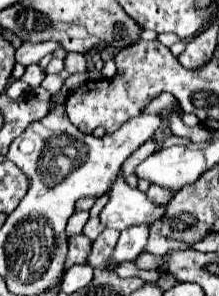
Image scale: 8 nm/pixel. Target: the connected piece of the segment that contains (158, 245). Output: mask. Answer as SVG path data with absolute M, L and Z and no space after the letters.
M156 222L152 227L146 248L144 248L142 253L148 252L154 255L163 256L164 254L169 254L172 250L188 249L188 246L182 244L182 242L176 242L175 240L162 237L158 232L158 224L160 224L160 222Z

